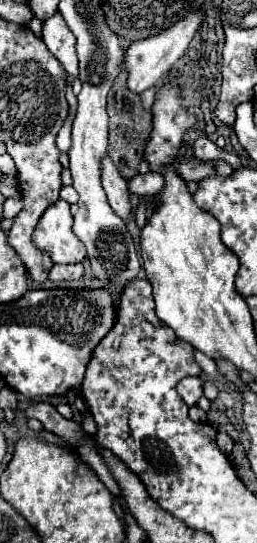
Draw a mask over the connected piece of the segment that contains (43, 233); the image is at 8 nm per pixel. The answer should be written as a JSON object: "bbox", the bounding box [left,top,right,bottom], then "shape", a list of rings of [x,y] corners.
{"bbox":[34,201,86,263],"shape":[[[56,201],[42,215],[34,243],[38,249],[48,251],[54,263],[80,263],[86,257],[84,243],[72,231],[72,213],[66,201]]]}

